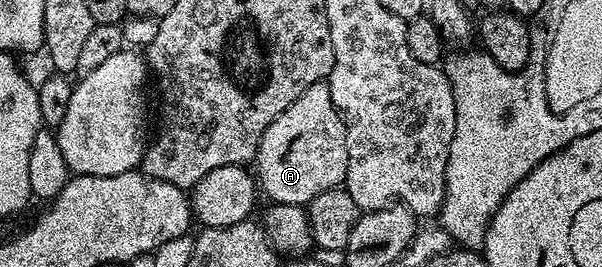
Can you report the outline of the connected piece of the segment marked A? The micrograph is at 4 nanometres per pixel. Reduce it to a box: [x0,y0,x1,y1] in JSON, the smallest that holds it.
[256,81,348,206]

